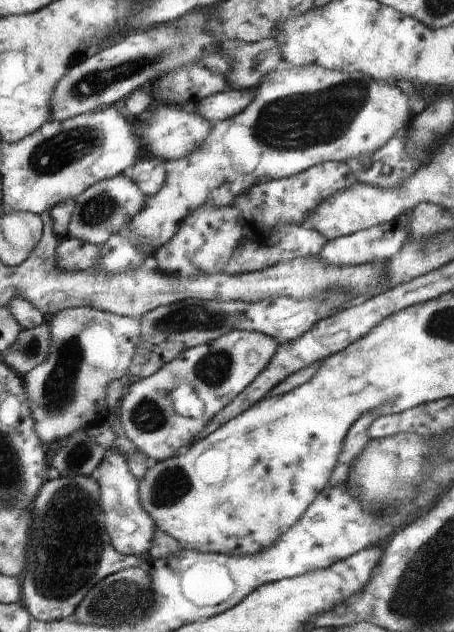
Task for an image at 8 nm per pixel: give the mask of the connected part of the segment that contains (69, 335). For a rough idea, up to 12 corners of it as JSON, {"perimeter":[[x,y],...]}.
{"perimeter":[[53,314],[46,360],[22,376],[36,435],[108,422],[140,320]]}

